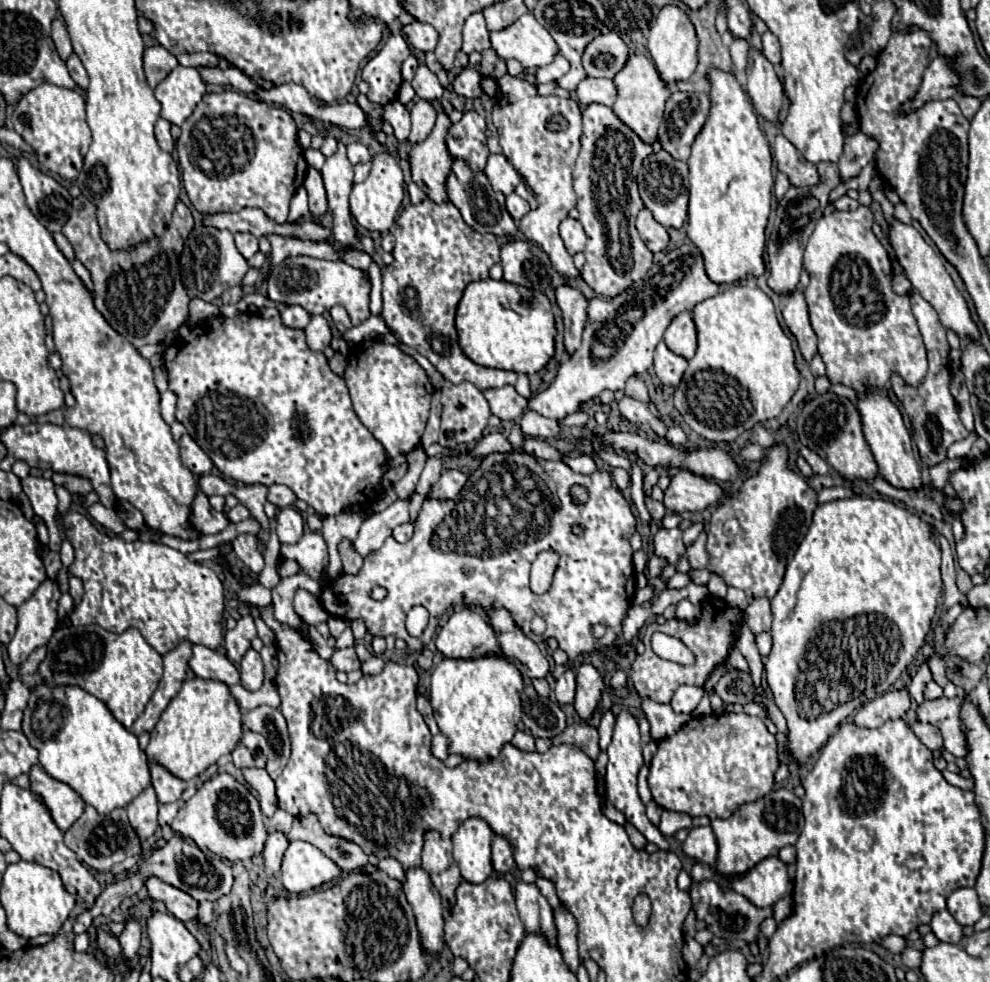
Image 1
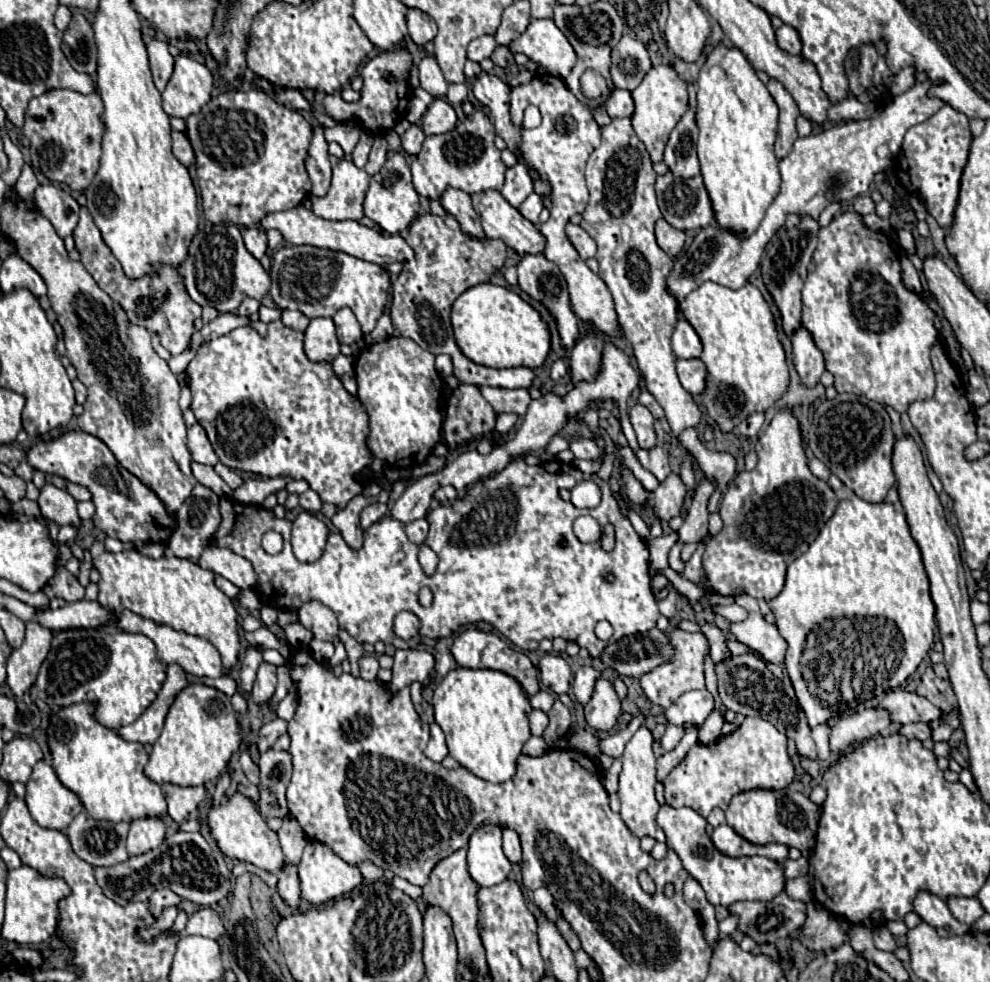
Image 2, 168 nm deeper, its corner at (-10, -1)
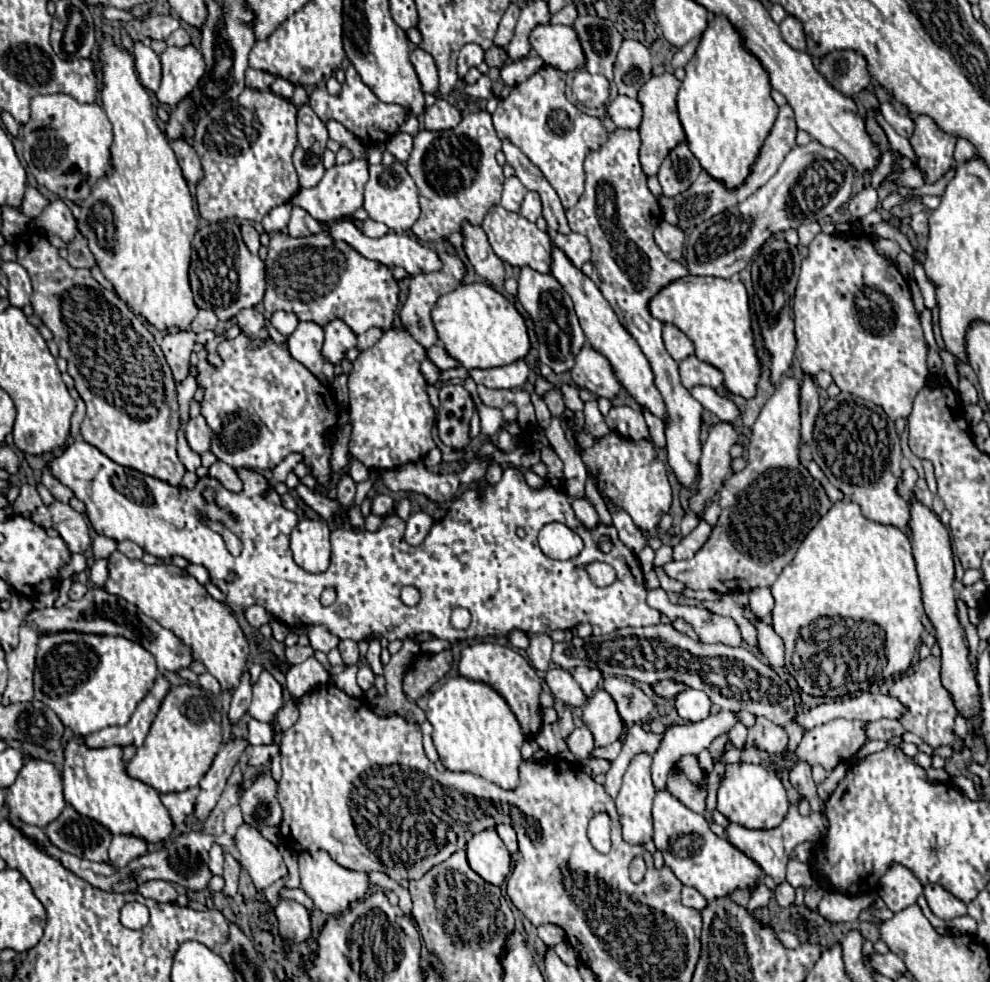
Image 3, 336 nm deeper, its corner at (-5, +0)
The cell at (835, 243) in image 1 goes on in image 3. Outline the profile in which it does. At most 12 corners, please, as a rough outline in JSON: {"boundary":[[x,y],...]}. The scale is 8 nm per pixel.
{"boundary":[[820,232],[792,306],[796,360],[912,412],[928,348],[868,236]]}

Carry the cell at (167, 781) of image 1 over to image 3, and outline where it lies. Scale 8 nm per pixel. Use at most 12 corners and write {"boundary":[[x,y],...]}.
{"boundary":[[200,788],[162,794],[174,824],[194,812],[194,800]]}

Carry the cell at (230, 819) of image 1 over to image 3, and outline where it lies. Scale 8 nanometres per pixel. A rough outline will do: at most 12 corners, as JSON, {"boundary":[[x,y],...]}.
{"boundary":[[256,828],[236,832],[240,864],[258,890],[288,874],[274,844]]}

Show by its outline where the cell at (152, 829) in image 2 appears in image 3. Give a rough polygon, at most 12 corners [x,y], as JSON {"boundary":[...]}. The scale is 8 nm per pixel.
{"boundary":[[114,836],[110,864],[124,868],[146,852],[136,836]]}

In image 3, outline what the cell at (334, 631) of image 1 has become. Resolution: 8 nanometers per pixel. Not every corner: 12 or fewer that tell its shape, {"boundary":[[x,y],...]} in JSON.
{"boundary":[[340,640],[338,652],[344,664],[358,662],[358,644],[354,640]]}

